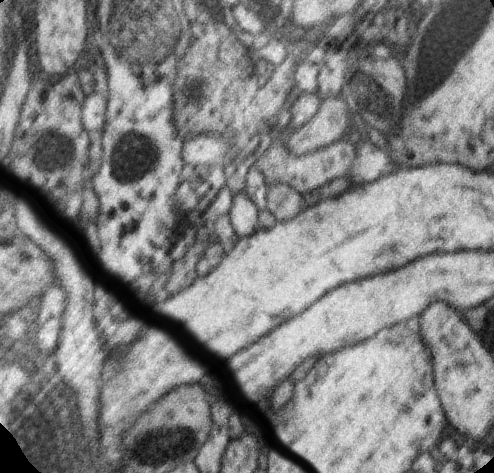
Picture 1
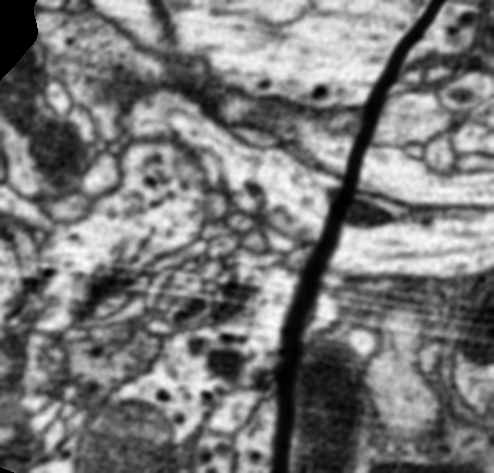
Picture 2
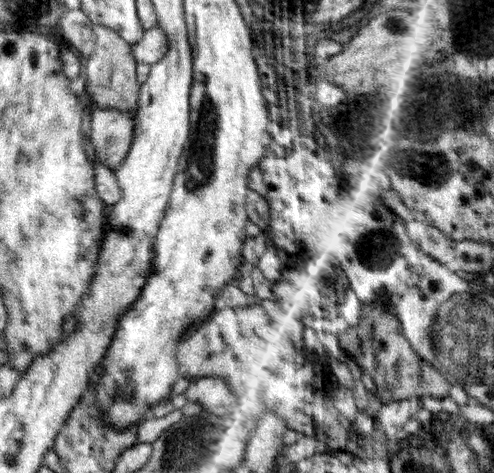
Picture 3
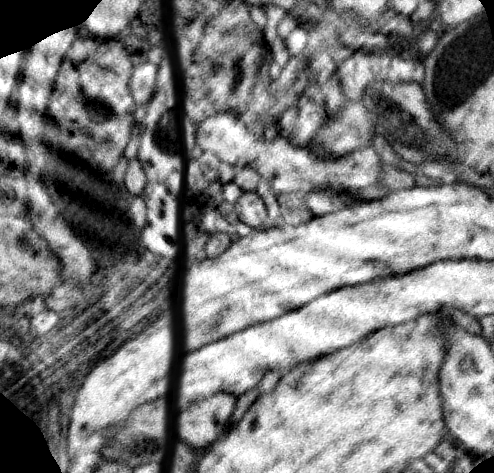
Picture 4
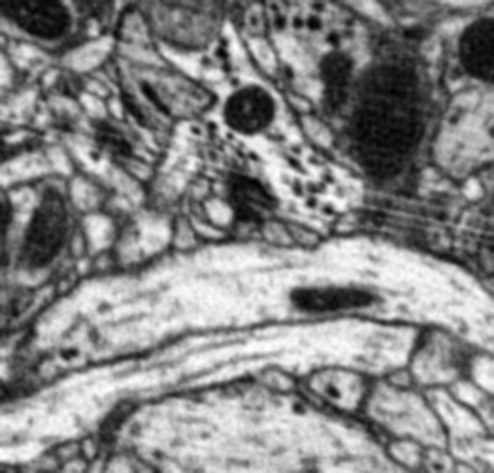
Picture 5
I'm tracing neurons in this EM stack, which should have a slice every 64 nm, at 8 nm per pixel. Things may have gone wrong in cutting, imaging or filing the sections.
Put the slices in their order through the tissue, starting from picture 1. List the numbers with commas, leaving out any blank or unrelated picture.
1, 4, 5, 3, 2

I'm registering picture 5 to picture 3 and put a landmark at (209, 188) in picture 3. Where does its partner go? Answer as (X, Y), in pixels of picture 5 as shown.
(295, 287)

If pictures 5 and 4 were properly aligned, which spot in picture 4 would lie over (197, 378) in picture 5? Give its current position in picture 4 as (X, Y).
(352, 327)

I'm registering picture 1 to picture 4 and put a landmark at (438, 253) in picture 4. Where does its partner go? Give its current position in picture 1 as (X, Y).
(426, 244)

